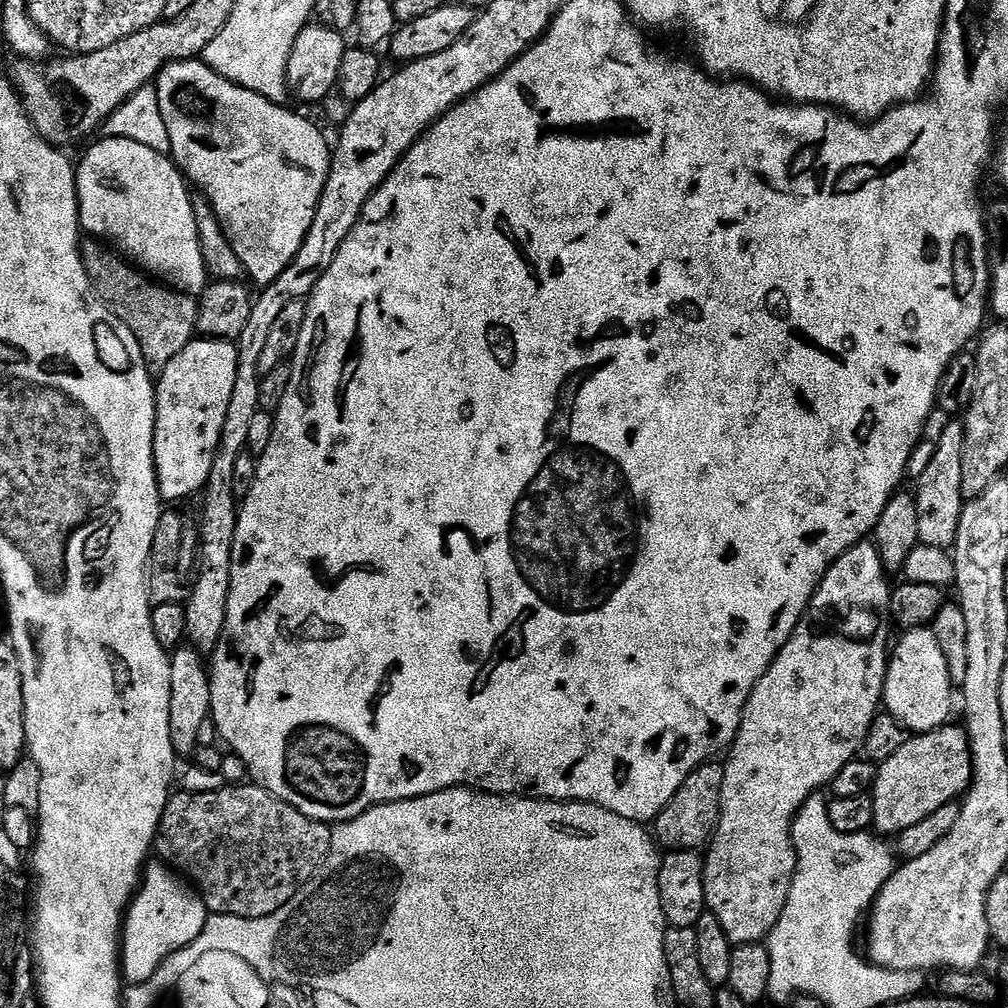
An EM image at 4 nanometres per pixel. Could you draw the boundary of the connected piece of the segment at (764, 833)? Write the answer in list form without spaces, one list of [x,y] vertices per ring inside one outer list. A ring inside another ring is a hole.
[[[861,542],[852,547],[850,551],[846,554],[842,554],[842,558],[838,558],[830,566],[830,570],[822,578],[820,587],[816,589],[815,594],[812,596],[812,602],[808,606],[807,612],[804,613],[804,619],[801,620],[799,626],[796,627],[795,632],[792,633],[792,637],[784,643],[782,650],[774,658],[772,665],[766,670],[766,674],[762,674],[762,678],[754,686],[752,691],[752,697],[748,699],[748,704],[745,706],[744,711],[740,718],[740,732],[736,735],[735,740],[732,741],[730,745],[730,751],[727,753],[728,764],[723,765],[724,777],[722,778],[722,802],[720,803],[720,821],[716,827],[715,834],[712,835],[710,843],[707,845],[706,853],[703,857],[704,861],[704,902],[707,911],[714,914],[714,918],[718,918],[718,922],[722,925],[722,930],[725,931],[726,938],[729,940],[730,944],[735,946],[738,944],[759,944],[761,942],[767,941],[768,935],[774,930],[774,926],[778,922],[778,918],[782,918],[782,910],[786,906],[786,898],[790,894],[790,886],[792,885],[792,879],[796,873],[796,847],[792,841],[792,823],[794,818],[798,814],[798,810],[804,805],[810,797],[817,795],[821,790],[827,789],[831,785],[832,780],[838,774],[838,770],[842,770],[842,766],[846,766],[846,762],[857,759],[861,755],[862,749],[864,747],[864,742],[866,740],[866,734],[871,730],[872,723],[875,722],[878,713],[882,708],[882,701],[884,698],[884,683],[886,682],[886,674],[888,673],[888,661],[890,659],[890,640],[888,644],[888,624],[890,625],[890,613],[892,610],[892,588],[890,583],[888,584],[888,579],[890,579],[889,573],[886,571],[884,563],[880,561],[880,555],[876,549],[875,543],[872,542]]]

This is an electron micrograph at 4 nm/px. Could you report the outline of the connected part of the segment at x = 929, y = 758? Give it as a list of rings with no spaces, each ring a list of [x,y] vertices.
[[[949,722],[933,732],[909,735],[902,750],[879,764],[870,795],[874,802],[872,822],[881,837],[892,838],[910,830],[910,826],[918,826],[934,810],[959,801],[968,791],[972,782],[972,751],[967,731],[957,724]]]

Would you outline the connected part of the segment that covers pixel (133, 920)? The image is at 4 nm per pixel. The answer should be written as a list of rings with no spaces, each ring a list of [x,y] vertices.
[[[152,862],[142,873],[139,889],[128,905],[122,929],[122,976],[129,985],[146,983],[169,956],[190,946],[202,934],[210,913],[199,895],[171,867]]]

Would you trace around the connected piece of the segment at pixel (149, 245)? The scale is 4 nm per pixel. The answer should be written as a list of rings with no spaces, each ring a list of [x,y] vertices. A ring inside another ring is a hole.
[[[105,135],[104,140],[100,140],[84,157],[80,164],[75,165],[76,170],[76,197],[80,203],[80,226],[89,237],[95,238],[105,245],[111,246],[119,255],[127,258],[135,267],[143,270],[147,275],[163,282],[167,287],[174,288],[178,292],[185,292],[186,295],[193,298],[199,297],[200,293],[208,287],[210,277],[206,270],[206,262],[202,258],[202,246],[198,242],[198,226],[194,218],[193,197],[188,197],[190,193],[189,185],[186,183],[186,177],[175,163],[165,153],[158,150],[150,150],[150,146],[142,146],[142,142],[134,142],[130,138],[118,138],[117,136]]]

